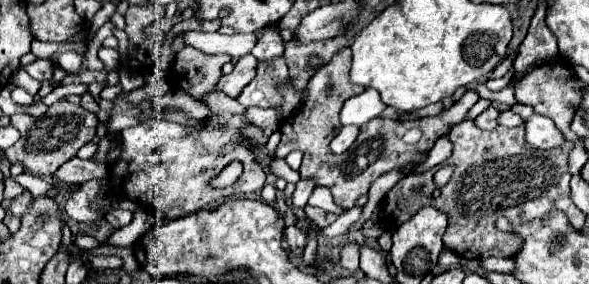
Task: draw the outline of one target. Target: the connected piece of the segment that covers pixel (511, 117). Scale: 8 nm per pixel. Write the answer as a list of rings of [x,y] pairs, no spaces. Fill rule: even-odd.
[[[504,110],[502,114],[500,114],[500,124],[502,126],[520,126],[520,124],[524,124],[524,120],[516,114],[516,112],[512,112],[512,110]]]

